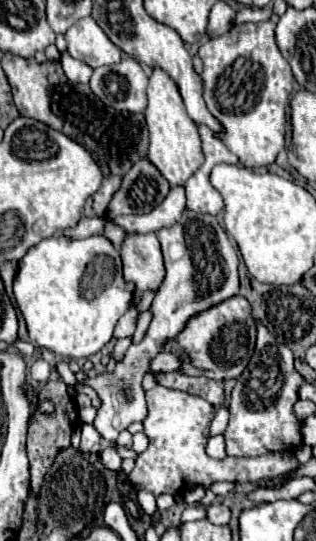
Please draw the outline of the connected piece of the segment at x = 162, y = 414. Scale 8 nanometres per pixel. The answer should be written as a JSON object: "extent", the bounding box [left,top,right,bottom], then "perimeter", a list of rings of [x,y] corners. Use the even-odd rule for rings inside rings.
{"extent":[130,386,298,496],"perimeter":[[[154,386],[146,394],[148,416],[144,420],[144,434],[150,446],[138,454],[136,466],[130,472],[130,482],[138,490],[148,490],[154,496],[180,494],[182,488],[210,486],[214,482],[236,482],[238,486],[254,484],[266,478],[286,476],[298,468],[298,460],[292,452],[266,452],[256,458],[224,458],[214,460],[206,454],[204,446],[210,438],[210,422],[214,418],[214,406],[194,394],[170,390],[166,386]]]}

